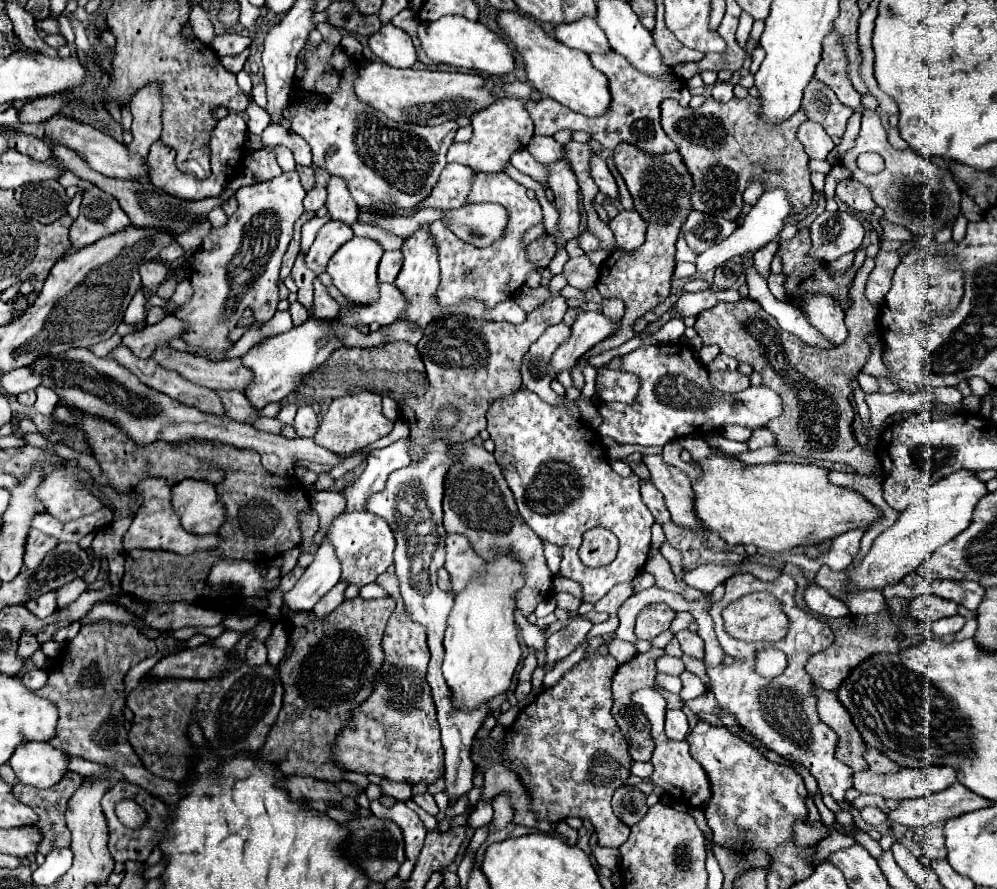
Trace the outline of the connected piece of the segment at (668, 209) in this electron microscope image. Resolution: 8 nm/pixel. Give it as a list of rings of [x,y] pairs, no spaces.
[[[620,144],[614,150],[614,166],[622,174],[628,192],[634,198],[634,206],[650,224],[646,230],[646,242],[636,248],[636,252],[620,252],[614,250],[602,264],[600,264],[600,278],[596,290],[606,298],[622,298],[626,304],[626,314],[620,326],[620,332],[614,334],[610,340],[604,340],[596,348],[588,350],[586,356],[596,356],[606,350],[618,348],[626,340],[634,336],[632,324],[636,318],[644,316],[648,310],[656,308],[664,302],[670,294],[670,280],[674,272],[674,254],[676,254],[676,240],[680,228],[690,214],[690,192],[692,192],[692,176],[686,170],[678,152],[662,154],[662,156],[648,156],[646,152],[638,150],[632,144]]]

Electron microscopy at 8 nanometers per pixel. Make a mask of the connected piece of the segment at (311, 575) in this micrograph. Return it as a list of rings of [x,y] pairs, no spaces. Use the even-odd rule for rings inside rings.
[[[322,542],[314,562],[304,570],[296,586],[284,592],[284,606],[292,612],[310,612],[314,604],[340,580],[340,562],[332,554],[332,546]]]

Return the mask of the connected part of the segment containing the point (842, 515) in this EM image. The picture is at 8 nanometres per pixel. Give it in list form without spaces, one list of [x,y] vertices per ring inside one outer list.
[[[716,454],[716,456],[712,456],[710,460],[700,462],[700,468],[702,468],[702,476],[700,476],[698,482],[692,484],[694,494],[696,494],[696,514],[698,514],[698,518],[706,524],[708,530],[720,534],[720,538],[726,540],[728,544],[754,544],[756,548],[766,550],[766,552],[772,552],[772,554],[774,554],[774,552],[786,552],[786,550],[792,550],[792,548],[796,548],[796,546],[816,546],[816,544],[834,540],[836,536],[840,536],[840,534],[844,534],[844,532],[850,532],[850,530],[856,530],[856,528],[868,532],[870,526],[872,526],[872,522],[876,522],[876,520],[882,516],[882,512],[880,512],[872,502],[868,502],[862,494],[858,494],[858,492],[854,492],[854,490],[850,490],[850,488],[834,486],[834,484],[828,480],[828,470],[822,468],[822,466],[814,466],[814,464],[786,464],[786,462],[780,462],[780,464],[764,464],[764,466],[744,466],[744,464],[738,462],[738,460],[732,460],[732,458],[728,458],[728,456]]]

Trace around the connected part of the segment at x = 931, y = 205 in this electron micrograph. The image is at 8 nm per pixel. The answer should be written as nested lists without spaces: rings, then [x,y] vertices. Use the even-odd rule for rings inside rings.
[[[874,110],[862,112],[862,126],[856,136],[856,144],[854,148],[846,150],[840,156],[840,164],[852,172],[852,178],[856,182],[870,188],[876,206],[884,208],[884,218],[892,224],[900,224],[908,228],[912,236],[930,236],[944,226],[952,228],[956,218],[960,216],[960,190],[952,174],[936,166],[930,158],[920,156],[920,152],[912,148],[906,150],[892,148],[890,142],[886,140],[886,130],[880,124],[880,118]],[[862,152],[878,152],[884,158],[886,168],[878,174],[866,174],[858,170],[854,164],[856,164],[856,156]]]

